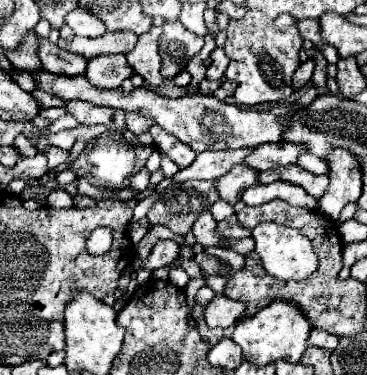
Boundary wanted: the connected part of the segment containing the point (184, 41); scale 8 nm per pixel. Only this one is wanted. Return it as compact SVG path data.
M164 22L160 36L160 58L162 58L162 74L166 78L174 78L178 72L182 72L192 56L196 56L202 46L204 38L196 36L194 32L186 30L180 22Z

